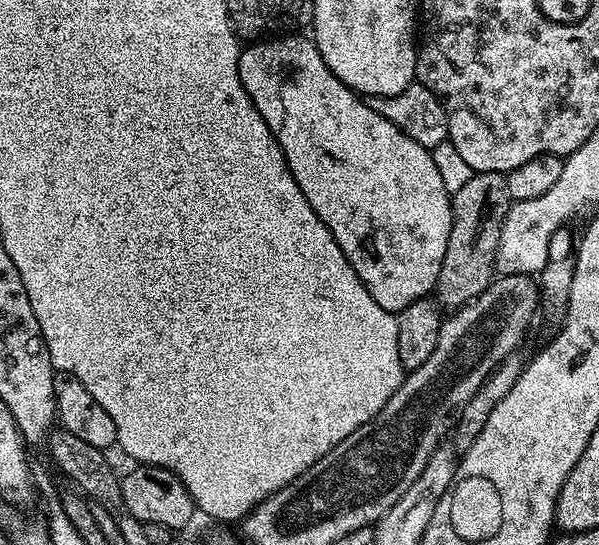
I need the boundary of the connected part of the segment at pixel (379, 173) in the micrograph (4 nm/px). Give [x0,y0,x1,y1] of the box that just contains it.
[237,33,453,313]

